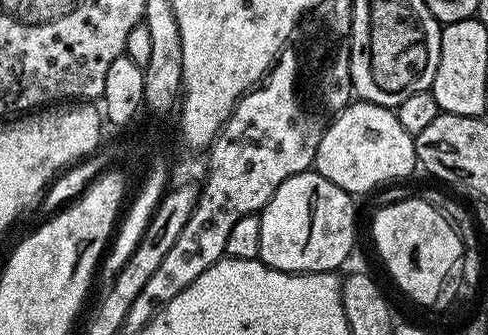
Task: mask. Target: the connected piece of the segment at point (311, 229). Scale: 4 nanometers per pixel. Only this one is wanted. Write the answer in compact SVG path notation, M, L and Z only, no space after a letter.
M315 169L287 177L259 212L259 258L268 267L290 273L333 273L353 251L357 239L354 196L327 181Z

